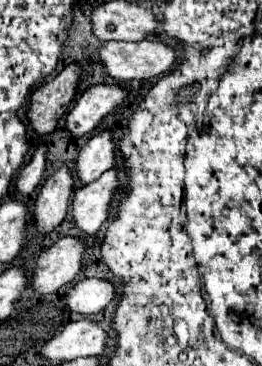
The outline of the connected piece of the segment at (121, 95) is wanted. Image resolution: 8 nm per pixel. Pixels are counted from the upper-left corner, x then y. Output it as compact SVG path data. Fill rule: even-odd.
M92 85L74 103L66 115L66 131L70 137L82 137L96 129L96 125L116 107L126 101L126 91L116 85Z

